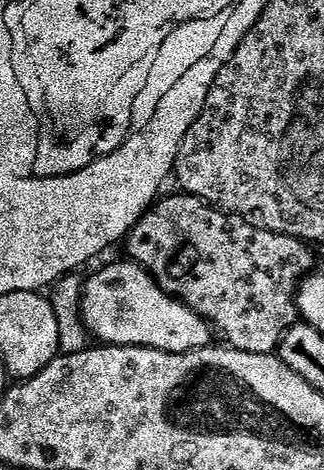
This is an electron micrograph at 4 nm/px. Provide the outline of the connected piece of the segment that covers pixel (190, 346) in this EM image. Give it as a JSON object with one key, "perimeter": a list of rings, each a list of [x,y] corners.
{"perimeter":[[[130,259],[109,267],[106,307],[102,307],[100,296],[86,293],[82,296],[80,314],[89,336],[105,346],[154,348],[157,351],[183,355],[202,350],[214,338],[205,319],[200,318],[173,295],[167,294],[144,268]]]}

